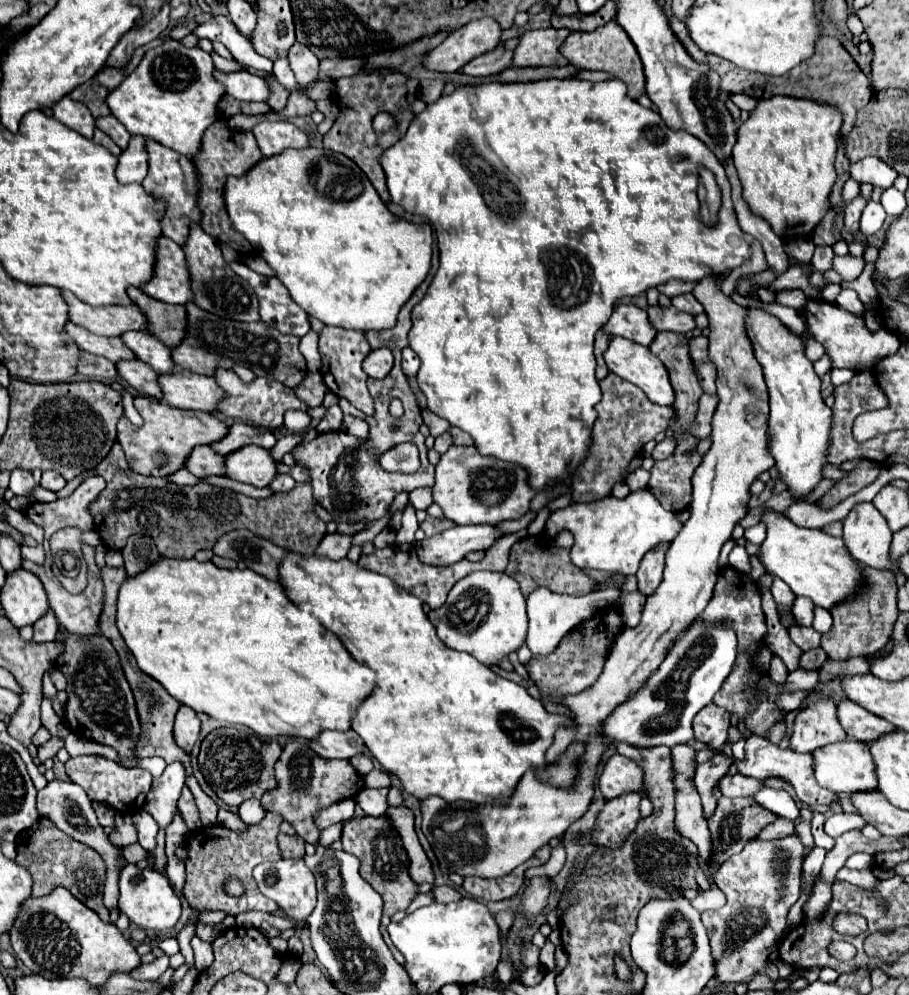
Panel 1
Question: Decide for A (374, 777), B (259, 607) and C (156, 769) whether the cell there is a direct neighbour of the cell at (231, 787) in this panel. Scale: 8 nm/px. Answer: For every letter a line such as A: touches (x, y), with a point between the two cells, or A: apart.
A: apart
B: touches (242, 726)
C: apart

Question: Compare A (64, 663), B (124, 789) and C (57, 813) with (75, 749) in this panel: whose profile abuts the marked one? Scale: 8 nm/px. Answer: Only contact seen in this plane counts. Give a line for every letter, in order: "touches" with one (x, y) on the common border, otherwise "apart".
A: touches (100, 743)
B: touches (95, 755)
C: apart

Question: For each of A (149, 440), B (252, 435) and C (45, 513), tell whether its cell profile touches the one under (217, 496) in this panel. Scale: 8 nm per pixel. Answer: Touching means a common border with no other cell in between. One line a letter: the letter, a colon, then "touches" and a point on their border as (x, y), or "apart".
A: touches (134, 470)
B: apart
C: touches (97, 497)

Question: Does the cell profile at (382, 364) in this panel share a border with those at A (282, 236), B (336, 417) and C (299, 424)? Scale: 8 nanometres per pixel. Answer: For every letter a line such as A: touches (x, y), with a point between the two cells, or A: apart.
A: apart
B: apart
C: apart

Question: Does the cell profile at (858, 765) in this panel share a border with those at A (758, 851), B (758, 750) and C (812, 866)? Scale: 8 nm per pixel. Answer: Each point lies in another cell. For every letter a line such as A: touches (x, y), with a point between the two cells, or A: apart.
A: apart
B: touches (817, 781)
C: apart

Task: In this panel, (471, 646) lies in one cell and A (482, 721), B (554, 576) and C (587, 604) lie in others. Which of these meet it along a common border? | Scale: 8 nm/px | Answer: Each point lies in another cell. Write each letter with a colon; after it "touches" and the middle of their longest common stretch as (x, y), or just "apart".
A: touches (454, 648)
B: touches (517, 583)
C: touches (527, 618)

